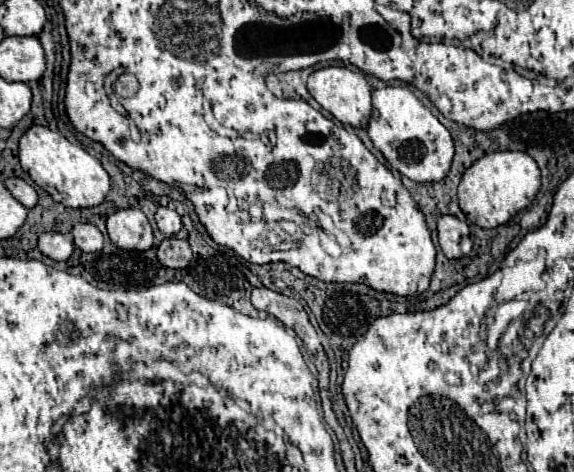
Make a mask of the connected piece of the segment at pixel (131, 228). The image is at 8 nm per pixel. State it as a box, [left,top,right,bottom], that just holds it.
[107,208,153,250]

